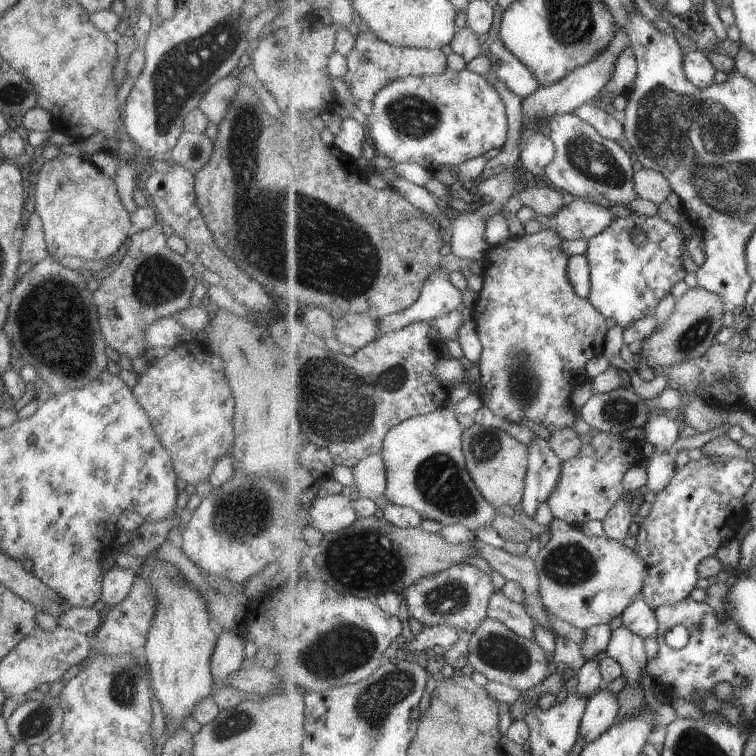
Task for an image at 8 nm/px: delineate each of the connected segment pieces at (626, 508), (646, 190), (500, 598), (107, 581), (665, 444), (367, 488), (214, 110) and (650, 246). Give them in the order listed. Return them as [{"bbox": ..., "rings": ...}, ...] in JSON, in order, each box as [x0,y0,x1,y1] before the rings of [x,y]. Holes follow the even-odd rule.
[{"bbox":[604,496,641,541],"rings":[[[624,496],[615,508],[612,508],[611,515],[604,522],[605,536],[616,541],[624,541],[630,536],[630,528],[634,524],[634,515],[640,503],[641,497]]]},{"bbox":[635,167,673,205],"rings":[[[646,167],[635,175],[635,184],[639,197],[656,205],[666,202],[673,192],[668,176]]]},{"bbox":[488,590,538,641],"rings":[[[503,590],[496,592],[495,596],[492,596],[488,615],[491,618],[503,621],[516,634],[520,634],[520,636],[530,640],[538,641],[538,632],[536,632],[538,626],[534,618],[530,616],[522,603],[510,600],[504,594]]]},{"bbox":[100,565,138,608],"rings":[[[118,565],[110,568],[103,577],[100,600],[109,608],[123,602],[124,598],[129,596],[130,588],[137,576],[138,574],[132,570],[125,570]]]},{"bbox":[646,411,682,451],"rings":[[[654,411],[646,424],[647,442],[658,451],[670,450],[682,436],[680,421],[666,416],[663,411]]]},{"bbox":[354,452,388,500],"rings":[[[382,452],[362,460],[354,469],[355,485],[361,497],[378,500],[388,490],[388,464]]]},{"bbox":[200,76,240,124],"rings":[[[226,76],[219,82],[216,82],[206,98],[200,103],[200,109],[209,122],[220,124],[228,112],[228,104],[232,102],[232,96],[236,96],[240,86],[240,80],[234,76]]]},{"bbox":[587,213,689,330],"rings":[[[634,213],[626,218],[618,218],[603,234],[590,241],[587,256],[594,288],[588,300],[594,302],[596,308],[608,318],[614,318],[624,330],[639,320],[655,317],[660,302],[674,290],[678,282],[686,280],[688,276],[689,272],[684,266],[684,252],[684,232],[664,220],[660,214],[650,217]],[[636,228],[648,232],[650,240],[646,246],[634,242]]]}]

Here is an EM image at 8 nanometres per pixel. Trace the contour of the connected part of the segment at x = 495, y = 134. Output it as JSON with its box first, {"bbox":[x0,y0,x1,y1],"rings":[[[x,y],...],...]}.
{"bbox":[367,68,510,173],"rings":[[[452,68],[440,75],[410,76],[392,82],[373,101],[367,126],[376,145],[376,155],[386,156],[396,164],[417,163],[431,173],[437,171],[440,166],[464,164],[484,156],[490,150],[505,149],[510,133],[508,108],[500,90],[486,75],[470,70],[457,72]]]}

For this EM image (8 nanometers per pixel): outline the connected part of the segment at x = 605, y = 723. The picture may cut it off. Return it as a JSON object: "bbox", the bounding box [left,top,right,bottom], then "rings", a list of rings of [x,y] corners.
{"bbox":[580,686,620,744],"rings":[[[605,686],[590,697],[582,730],[580,730],[581,737],[587,740],[586,744],[598,740],[602,734],[617,724],[620,710],[619,694],[614,696],[606,691]]]}

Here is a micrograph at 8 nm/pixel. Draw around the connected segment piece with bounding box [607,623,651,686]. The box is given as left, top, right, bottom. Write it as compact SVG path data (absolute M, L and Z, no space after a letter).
M625 623L613 632L613 638L608 648L609 657L618 660L624 668L627 683L640 686L644 672L647 672L649 663L646 642Z

